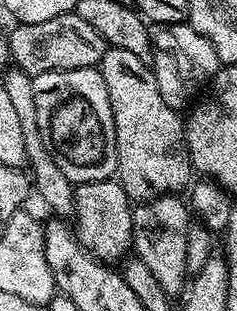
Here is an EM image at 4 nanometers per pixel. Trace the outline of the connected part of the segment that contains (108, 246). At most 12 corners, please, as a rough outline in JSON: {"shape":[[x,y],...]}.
{"shape":[[112,178],[75,187],[74,237],[92,257],[132,250],[132,199]]}

